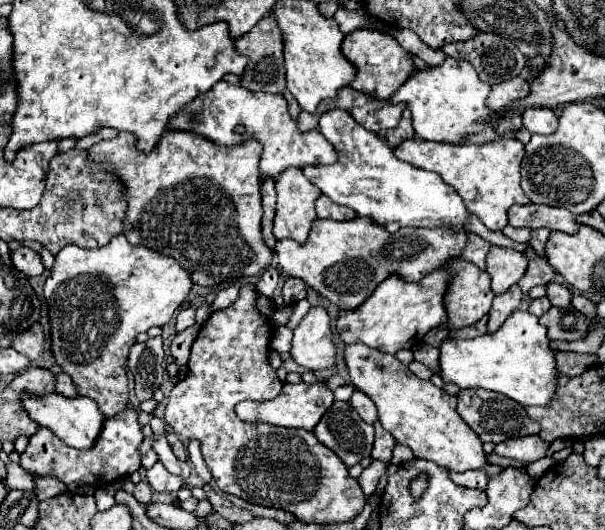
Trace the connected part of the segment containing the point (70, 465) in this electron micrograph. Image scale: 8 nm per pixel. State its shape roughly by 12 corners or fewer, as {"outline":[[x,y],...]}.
{"outline":[[136,410],[108,418],[94,448],[48,428],[20,456],[30,474],[106,486],[140,468]]}

